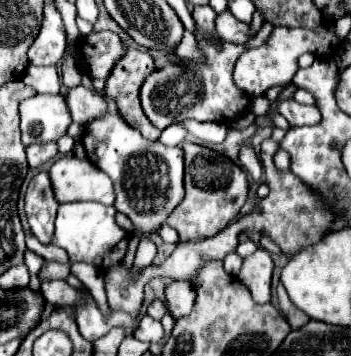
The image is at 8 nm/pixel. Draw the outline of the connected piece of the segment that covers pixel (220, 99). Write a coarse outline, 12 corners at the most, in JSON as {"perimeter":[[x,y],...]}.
{"perimeter":[[247,46],[217,50],[207,62],[169,62],[141,88],[159,130],[193,118],[229,122],[249,110],[233,66]]}

